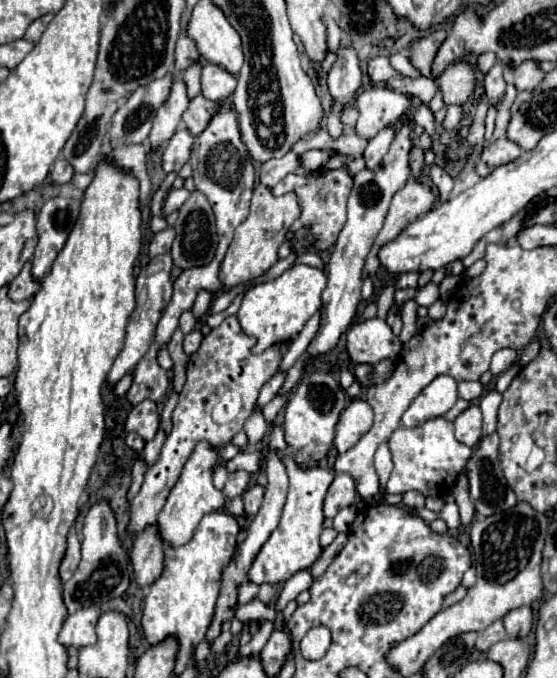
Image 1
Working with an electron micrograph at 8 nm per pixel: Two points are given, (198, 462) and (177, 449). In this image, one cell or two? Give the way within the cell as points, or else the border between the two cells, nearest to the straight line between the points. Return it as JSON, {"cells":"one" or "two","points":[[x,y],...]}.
{"cells":"two","points":[[171,492],[171,489],[181,476],[185,463],[189,460],[194,448],[200,442],[206,441],[211,447],[215,447],[218,450]]}

